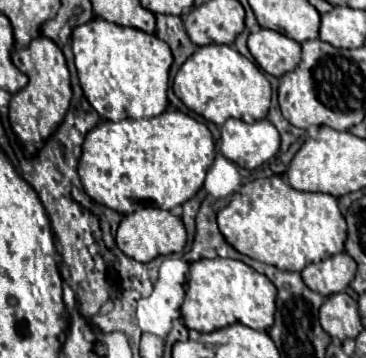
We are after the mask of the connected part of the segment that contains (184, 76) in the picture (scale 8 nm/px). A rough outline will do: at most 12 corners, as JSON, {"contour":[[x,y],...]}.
{"contour":[[226,44],[196,50],[174,94],[222,126],[264,120],[272,86]]}

